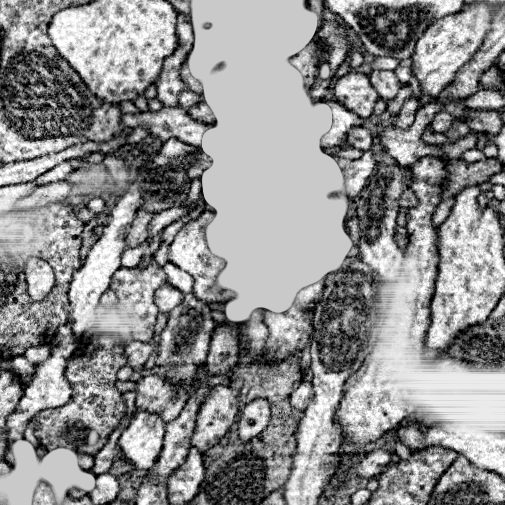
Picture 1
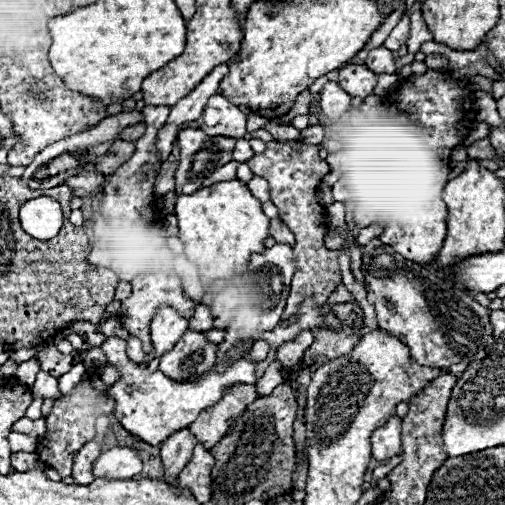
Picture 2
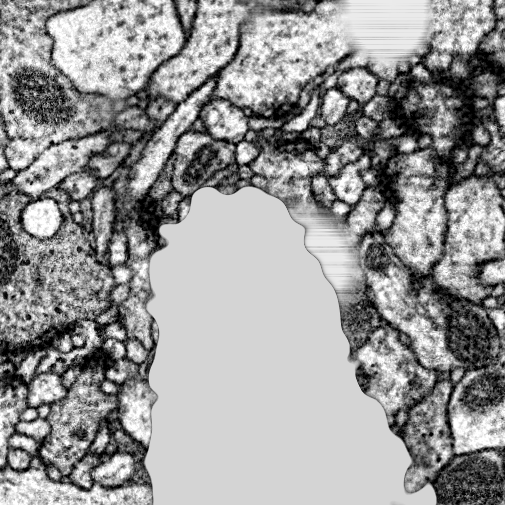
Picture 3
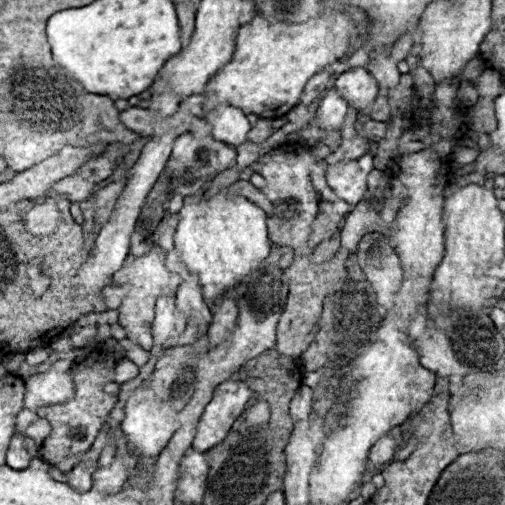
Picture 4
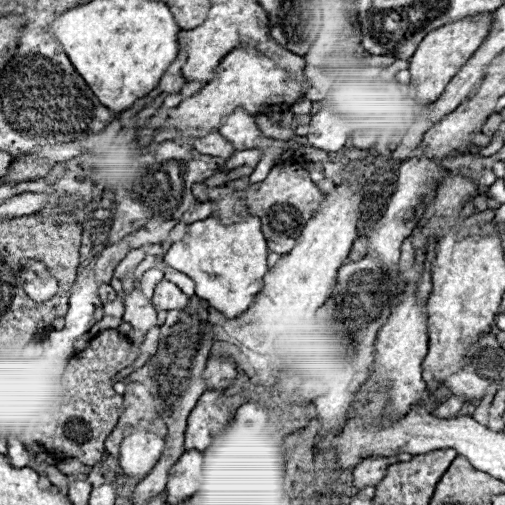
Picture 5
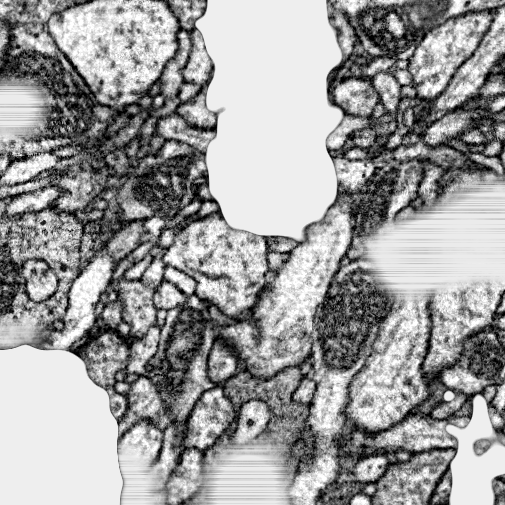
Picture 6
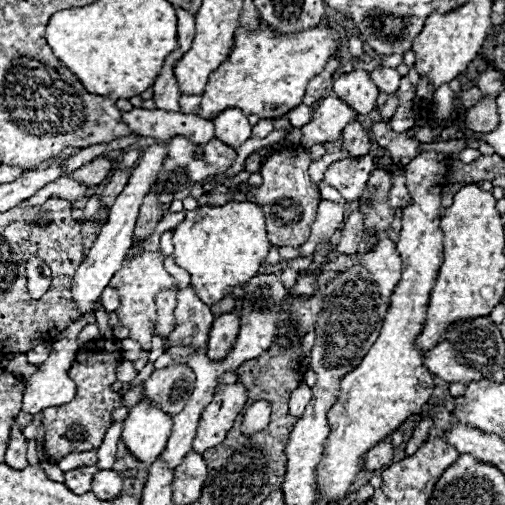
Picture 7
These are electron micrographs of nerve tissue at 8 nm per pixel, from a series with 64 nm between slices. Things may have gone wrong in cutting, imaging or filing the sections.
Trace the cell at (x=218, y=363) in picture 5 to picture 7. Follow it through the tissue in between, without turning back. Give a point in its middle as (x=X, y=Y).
(x=222, y=340)

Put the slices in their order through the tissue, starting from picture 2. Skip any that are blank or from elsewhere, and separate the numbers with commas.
2, 3, 4, 7, 1, 6, 5

